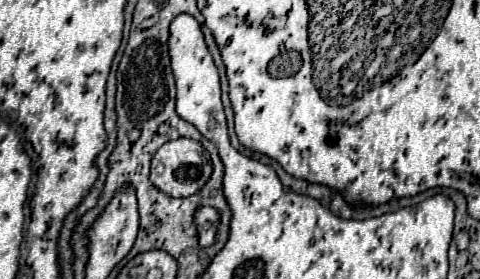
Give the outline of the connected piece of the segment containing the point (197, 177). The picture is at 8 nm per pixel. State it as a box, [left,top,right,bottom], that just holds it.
[152,139,212,197]

